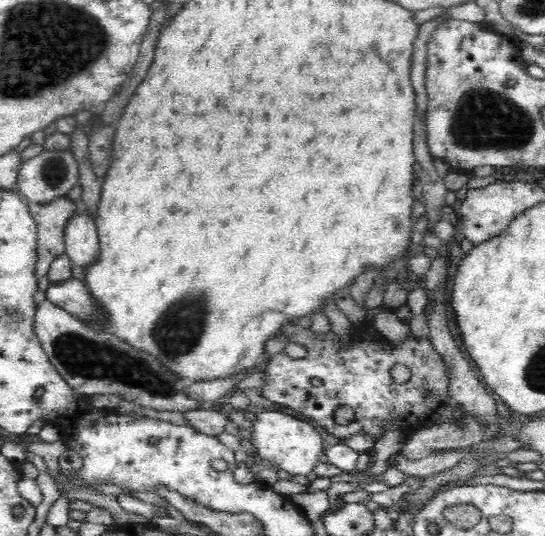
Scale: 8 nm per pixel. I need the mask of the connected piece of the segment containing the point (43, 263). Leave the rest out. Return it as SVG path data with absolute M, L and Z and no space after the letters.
M68 197L54 200L51 204L28 204L28 207L39 237L35 267L35 275L39 279L48 275L50 264L56 257L64 255L65 229L80 210Z

